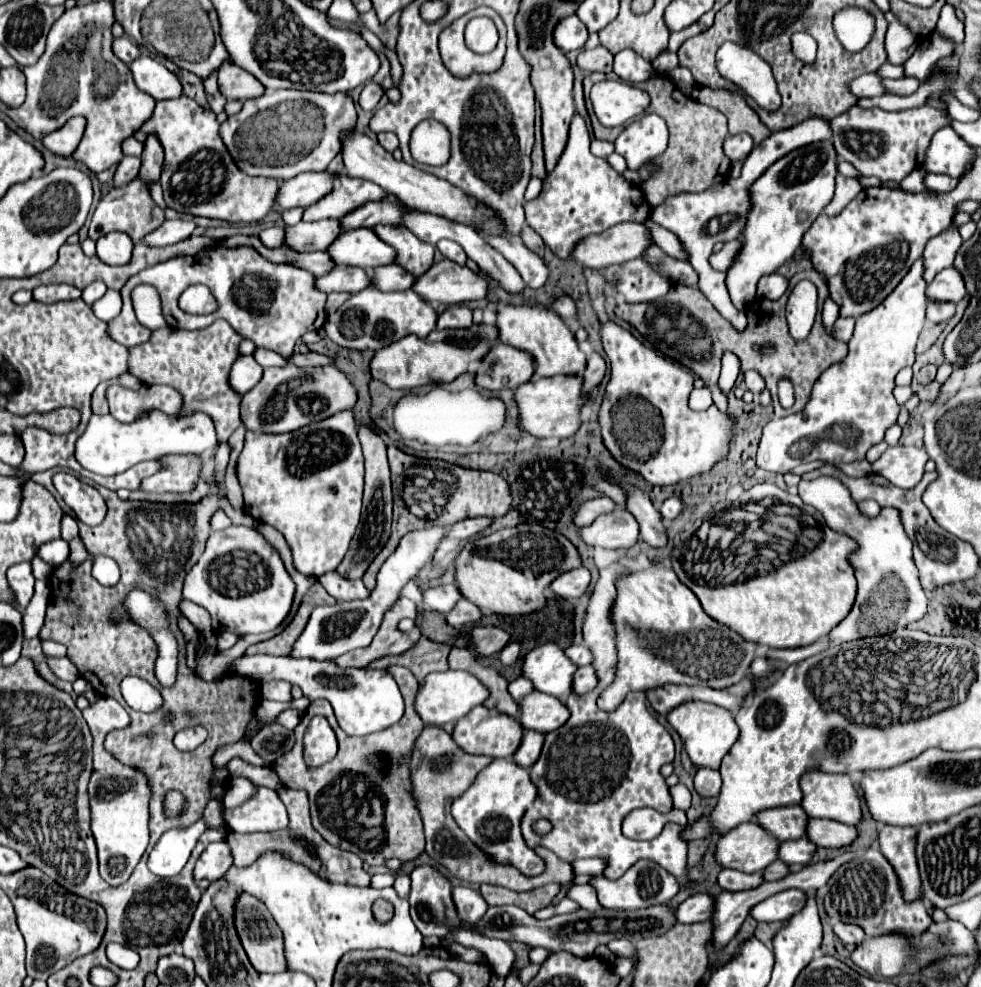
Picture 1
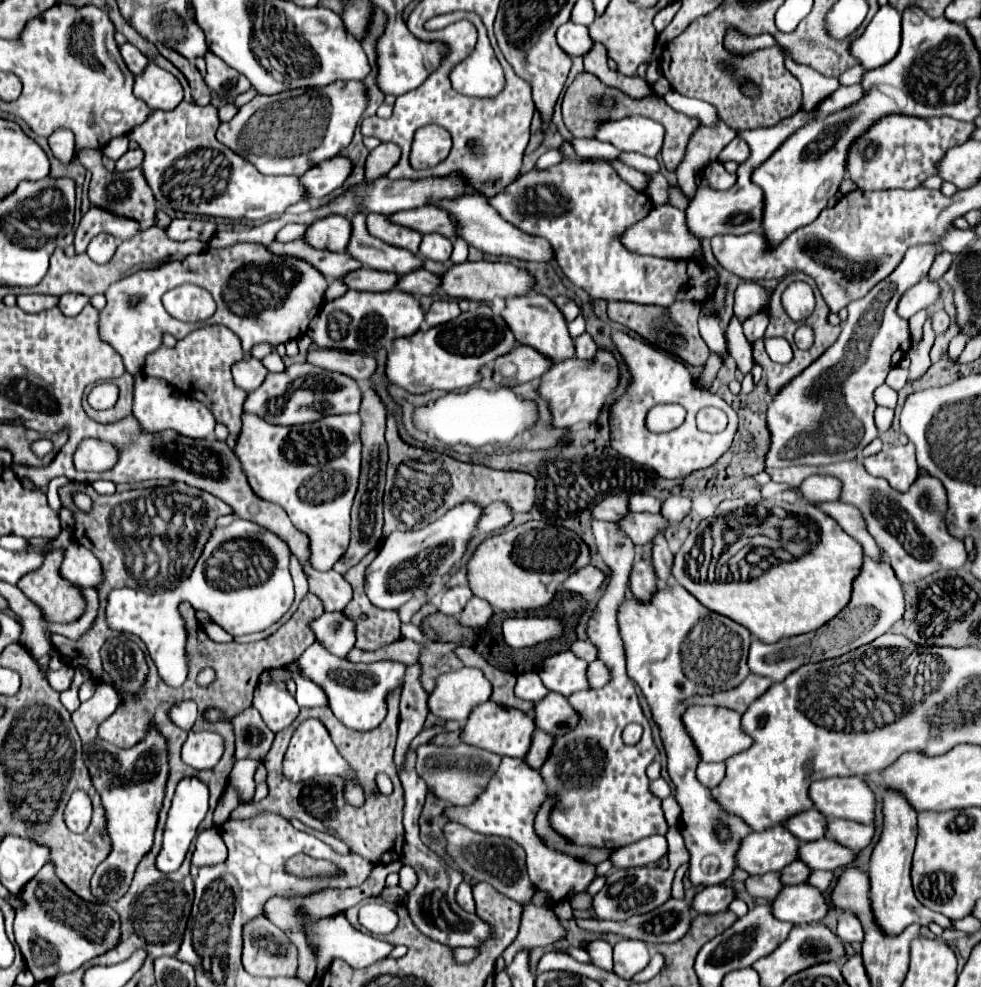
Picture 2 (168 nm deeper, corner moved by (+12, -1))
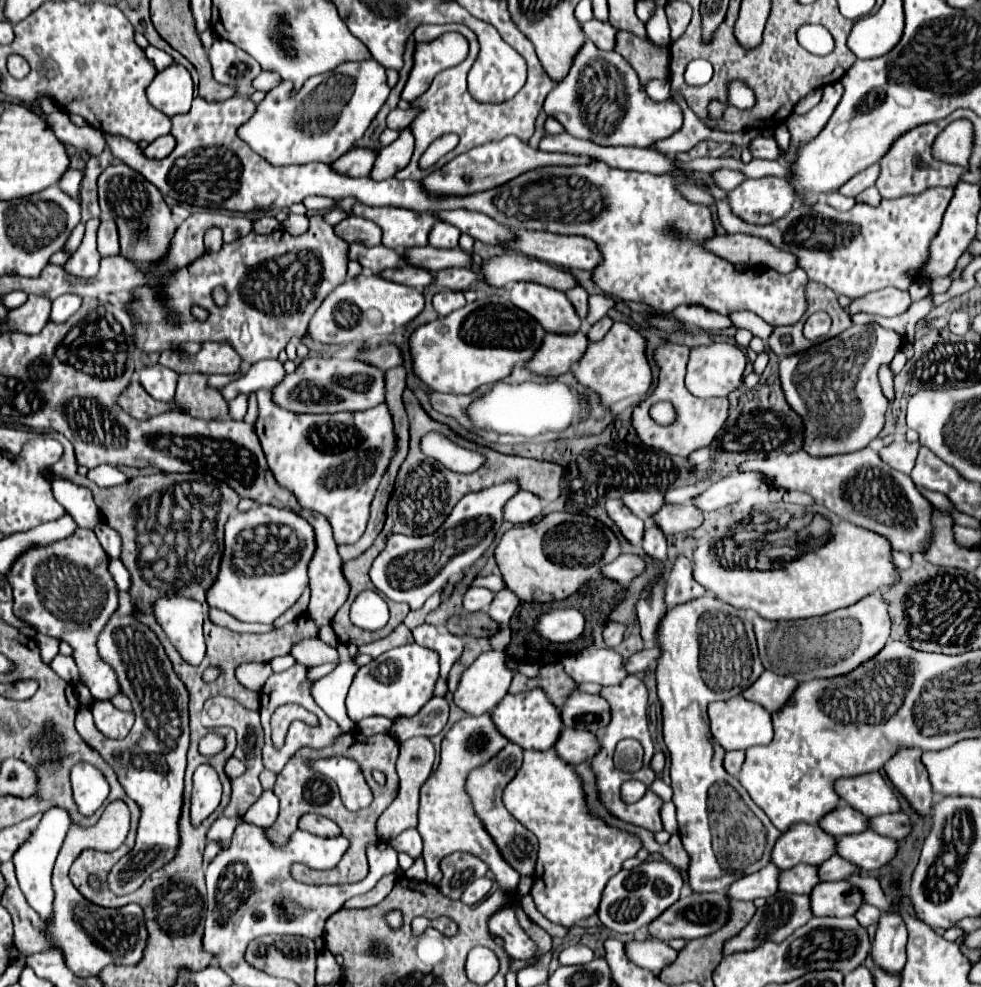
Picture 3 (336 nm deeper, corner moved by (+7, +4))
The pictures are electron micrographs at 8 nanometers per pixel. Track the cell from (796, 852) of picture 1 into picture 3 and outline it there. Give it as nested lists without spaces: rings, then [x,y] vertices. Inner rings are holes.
[[[873,831],[843,835],[835,841],[835,853],[861,871],[883,867],[895,855],[895,849],[897,841]]]

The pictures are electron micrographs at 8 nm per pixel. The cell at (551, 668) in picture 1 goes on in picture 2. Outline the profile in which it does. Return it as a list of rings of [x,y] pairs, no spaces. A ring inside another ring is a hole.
[[[568,650],[546,658],[538,674],[548,690],[558,692],[562,696],[570,696],[578,690],[590,688],[586,670],[588,670],[588,662],[580,660],[574,652]]]

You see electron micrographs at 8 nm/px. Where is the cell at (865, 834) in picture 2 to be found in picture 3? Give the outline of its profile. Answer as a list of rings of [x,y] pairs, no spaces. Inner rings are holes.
[[[891,813],[869,819],[869,829],[877,831],[883,837],[903,839],[911,827],[909,827],[909,817],[905,813]]]

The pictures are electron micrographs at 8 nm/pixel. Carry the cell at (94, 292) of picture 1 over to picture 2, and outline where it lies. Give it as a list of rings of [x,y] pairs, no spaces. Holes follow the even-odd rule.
[[[64,294],[58,300],[58,308],[64,316],[76,316],[88,304],[88,298],[82,294]]]

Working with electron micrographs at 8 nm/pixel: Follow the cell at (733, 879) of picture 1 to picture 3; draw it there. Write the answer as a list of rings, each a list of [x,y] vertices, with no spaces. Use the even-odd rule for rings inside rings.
[[[797,865],[779,873],[779,891],[787,893],[809,893],[819,883],[815,865]]]

